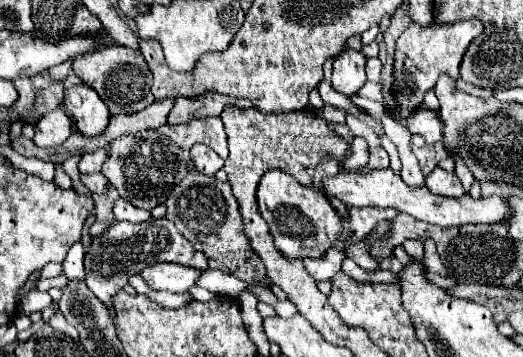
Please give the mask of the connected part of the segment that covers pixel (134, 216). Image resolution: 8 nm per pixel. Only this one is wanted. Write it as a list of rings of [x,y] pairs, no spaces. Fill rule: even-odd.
[[[121,198],[115,200],[115,204],[113,204],[113,214],[115,214],[115,220],[119,220],[119,222],[121,222],[121,220],[127,220],[127,222],[133,222],[133,224],[137,224],[137,222],[147,222],[147,220],[151,218],[147,210],[135,208],[133,204],[129,204],[129,202],[121,200]]]

